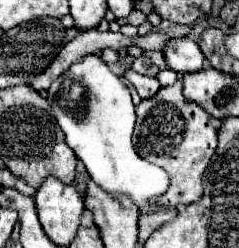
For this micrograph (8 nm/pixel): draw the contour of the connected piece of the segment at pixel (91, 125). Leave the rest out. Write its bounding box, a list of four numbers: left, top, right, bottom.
[47,56,169,210]

